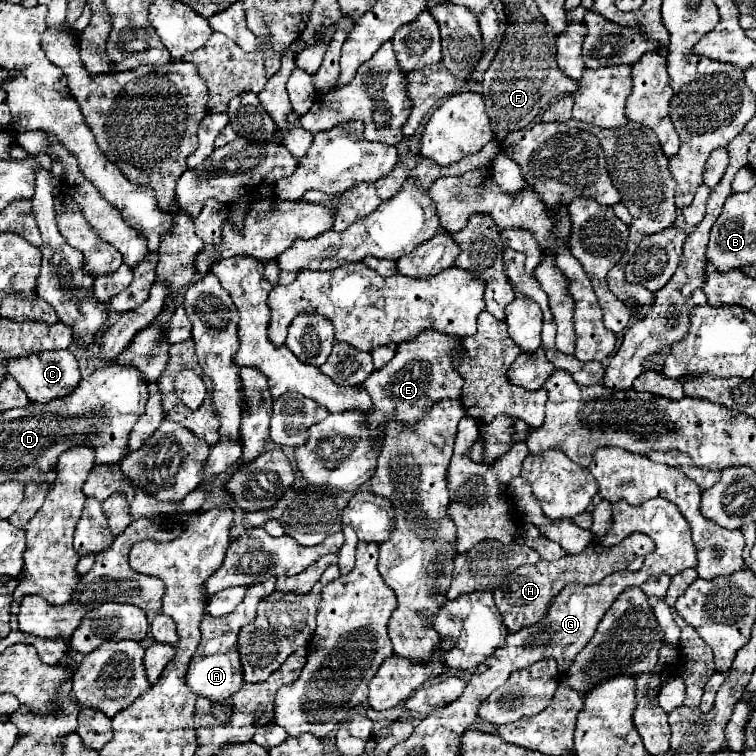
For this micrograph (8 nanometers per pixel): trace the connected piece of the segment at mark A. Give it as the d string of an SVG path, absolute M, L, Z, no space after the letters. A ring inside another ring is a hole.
M275 580L249 586L245 592L245 600L237 606L237 610L233 614L227 614L221 618L213 618L213 616L205 614L205 618L201 622L201 644L199 644L195 656L189 664L189 672L187 672L187 684L197 696L205 696L211 702L219 702L219 700L229 698L231 694L235 694L241 688L243 668L241 668L241 660L239 660L239 652L237 652L237 636L245 624L255 620L257 604L263 598L267 598L273 590L275 590Z

